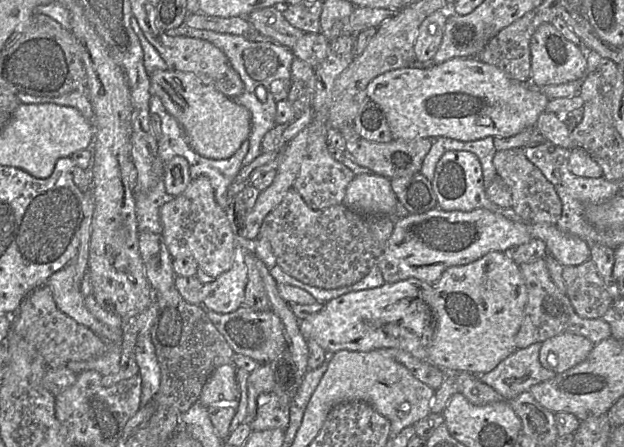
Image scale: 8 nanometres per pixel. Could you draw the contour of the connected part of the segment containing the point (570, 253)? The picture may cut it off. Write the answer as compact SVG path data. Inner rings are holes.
M527 223L533 239L541 239L547 246L548 254L554 257L563 266L577 266L587 260L591 260L589 245L576 235L560 230L556 224L550 223Z

